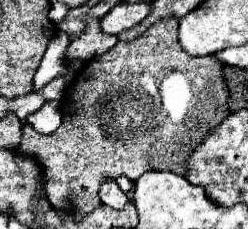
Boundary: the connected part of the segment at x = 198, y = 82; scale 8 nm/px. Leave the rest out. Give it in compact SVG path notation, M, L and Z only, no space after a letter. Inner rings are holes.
M163 19L151 25L143 35L133 41L121 41L107 53L91 59L77 71L73 83L63 99L63 123L51 135L41 135L25 123L19 151L35 155L45 171L45 197L57 207L75 207L89 213L99 205L99 185L111 175L125 175L135 181L145 171L167 169L185 175L185 161L189 151L229 113L227 87L223 83L223 63L213 55L191 57L185 53L177 39L177 19Z

